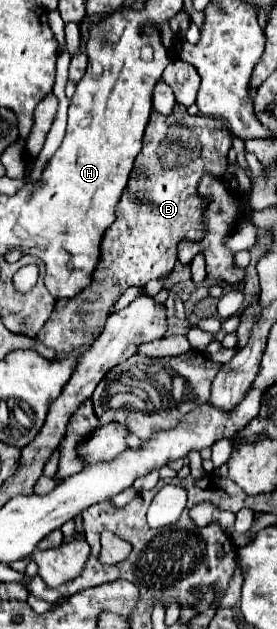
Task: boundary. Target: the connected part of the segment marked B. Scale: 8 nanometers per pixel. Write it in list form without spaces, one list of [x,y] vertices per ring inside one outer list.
[[[180,103],[174,105],[172,115],[152,111],[144,133],[144,147],[134,161],[132,179],[118,203],[118,217],[102,239],[100,265],[92,277],[92,285],[74,299],[56,301],[52,315],[38,333],[38,341],[54,349],[60,357],[80,355],[100,335],[114,303],[128,287],[142,287],[150,279],[172,273],[178,241],[202,241],[206,233],[204,209],[208,201],[196,189],[204,173],[224,177],[230,147],[232,135],[228,127],[214,117],[192,117]]]

